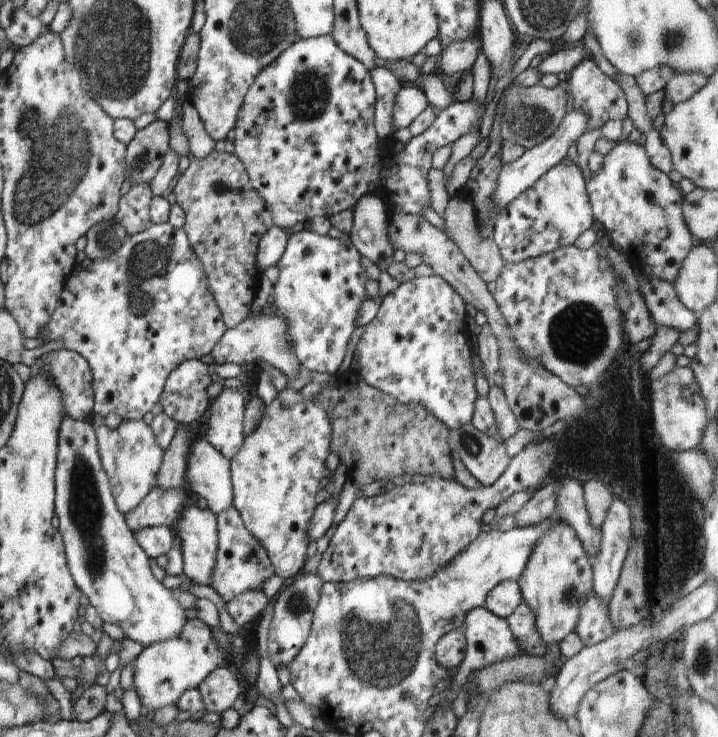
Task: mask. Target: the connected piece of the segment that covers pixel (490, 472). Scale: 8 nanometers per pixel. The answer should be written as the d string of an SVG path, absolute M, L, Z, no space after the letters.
M471 422L451 429L449 445L468 472L485 487L495 483L510 462L504 442L482 434Z

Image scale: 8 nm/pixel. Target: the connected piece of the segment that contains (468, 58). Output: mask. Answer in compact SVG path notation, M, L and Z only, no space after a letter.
M481 37L455 41L447 45L439 55L437 73L453 74L469 70L481 51Z

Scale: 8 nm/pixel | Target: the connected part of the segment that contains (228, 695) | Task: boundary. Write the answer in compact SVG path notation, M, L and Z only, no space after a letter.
M228 667L215 668L198 685L203 708L206 712L221 714L232 707L240 693L245 692L245 685L228 670Z

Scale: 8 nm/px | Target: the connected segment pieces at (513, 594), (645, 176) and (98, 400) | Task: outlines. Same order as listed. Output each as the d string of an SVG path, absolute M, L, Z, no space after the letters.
M502 581L488 593L485 603L490 612L506 620L522 601L518 581Z
M626 139L617 142L617 145L603 156L600 170L585 180L585 187L593 217L602 224L616 248L622 250L632 260L639 275L645 278L659 278L673 284L683 260L694 246L693 234L684 220L681 205L683 194L674 187L667 174L650 162L644 146Z
M154 223L147 229L128 238L108 258L94 259L85 269L72 274L64 281L61 296L58 297L54 312L50 315L46 326L39 332L37 338L42 338L45 343L54 340L62 342L69 351L80 354L90 365L93 381L93 417L95 414L106 418L109 414L117 414L124 421L139 421L149 418L153 406L159 402L163 386L168 375L183 361L188 359L200 359L208 354L216 346L220 337L226 332L222 313L208 288L206 273L203 271L200 259L194 254L184 229L175 229L170 223Z

